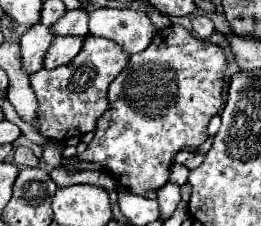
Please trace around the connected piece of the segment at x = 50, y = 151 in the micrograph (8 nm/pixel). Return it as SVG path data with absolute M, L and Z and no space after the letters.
M50 142L50 144L46 144L44 146L44 162L46 164L50 164L50 166L54 166L54 168L58 168L60 166L60 158L62 158L62 152L54 146L54 142Z

